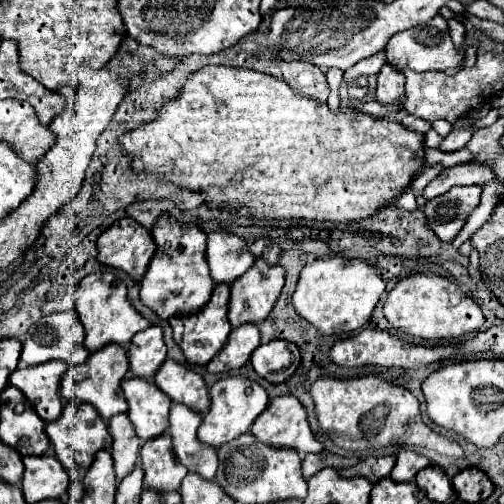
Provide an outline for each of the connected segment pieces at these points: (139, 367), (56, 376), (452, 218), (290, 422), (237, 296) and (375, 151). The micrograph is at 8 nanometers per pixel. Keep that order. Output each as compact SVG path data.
M151 325L137 333L129 345L129 365L133 375L151 377L161 367L167 357L167 347L163 341L163 329Z
M47 361L41 365L21 367L11 373L9 383L25 393L37 415L49 423L55 421L63 411L63 401L59 395L61 377L67 373L69 365L65 361Z
M481 185L453 187L447 193L427 201L425 215L429 227L441 237L441 241L453 241L465 225L471 211L479 205Z
M279 395L279 397L273 397L267 405L267 409L255 419L255 423L251 425L251 433L267 443L267 445L273 445L273 447L291 447L295 451L299 451L301 455L303 453L321 453L323 451L323 445L315 439L311 427L309 427L309 421L307 421L307 411L305 407L301 405L301 401L293 395Z
M261 257L255 259L253 269L241 275L231 285L227 319L233 327L243 323L259 323L273 309L283 289L281 265L267 265Z
M205 67L185 85L179 99L169 101L151 125L129 131L119 141L121 151L137 159L145 173L157 173L183 189L207 195L207 205L239 209L247 205L255 219L277 221L361 221L373 217L403 195L425 157L425 135L409 131L399 121L375 119L361 111L333 113L327 103L293 91L283 79L237 67Z

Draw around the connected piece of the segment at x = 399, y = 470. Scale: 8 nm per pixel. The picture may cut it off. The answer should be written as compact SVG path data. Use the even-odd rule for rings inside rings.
M403 449L397 455L397 463L391 471L391 479L399 481L399 483L411 483L415 479L415 475L425 469L427 465L431 465L431 461L425 455L419 455L415 451Z

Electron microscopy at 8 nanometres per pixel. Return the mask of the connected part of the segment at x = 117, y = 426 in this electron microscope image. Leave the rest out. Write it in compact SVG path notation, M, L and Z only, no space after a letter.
M119 413L113 419L109 419L109 433L113 437L111 455L115 461L117 479L121 481L139 461L141 439L137 437L127 413Z

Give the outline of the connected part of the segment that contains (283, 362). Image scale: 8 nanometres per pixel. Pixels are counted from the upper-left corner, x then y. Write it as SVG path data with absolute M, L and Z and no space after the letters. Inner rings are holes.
M283 339L259 345L251 355L253 369L271 383L283 383L285 379L289 379L297 369L299 359L299 349Z

